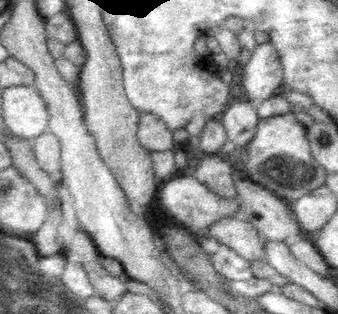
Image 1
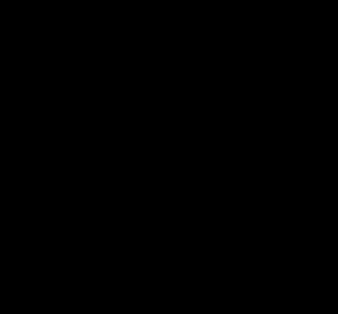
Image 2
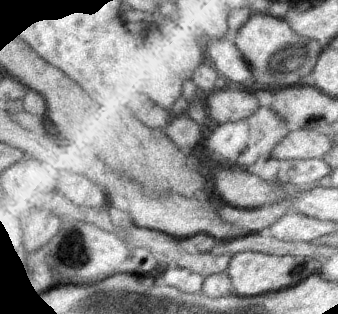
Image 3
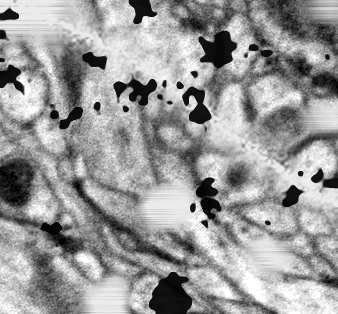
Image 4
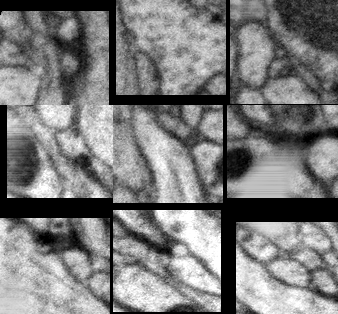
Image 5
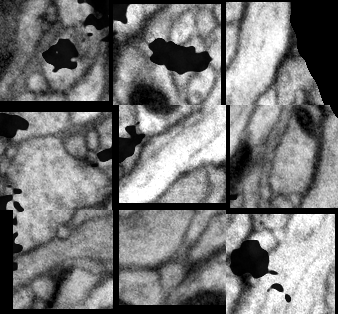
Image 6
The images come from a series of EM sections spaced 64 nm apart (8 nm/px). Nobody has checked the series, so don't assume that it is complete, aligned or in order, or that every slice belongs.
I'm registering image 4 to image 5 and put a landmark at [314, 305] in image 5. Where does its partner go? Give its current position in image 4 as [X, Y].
[316, 292]

